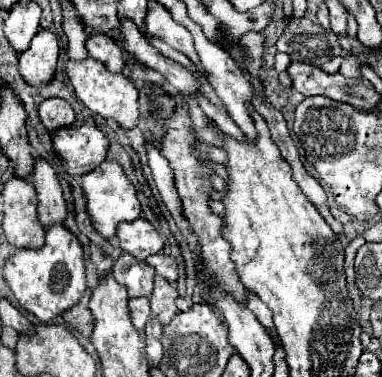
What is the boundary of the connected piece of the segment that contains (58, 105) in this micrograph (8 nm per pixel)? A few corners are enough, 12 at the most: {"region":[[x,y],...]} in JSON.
{"region":[[65,100],[41,102],[39,118],[47,130],[71,126],[75,112]]}

